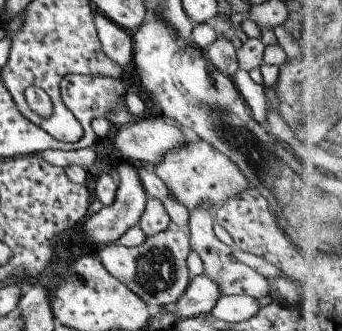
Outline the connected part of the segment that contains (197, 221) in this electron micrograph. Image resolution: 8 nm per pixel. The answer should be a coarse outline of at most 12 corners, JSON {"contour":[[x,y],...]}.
{"contour":[[202,203],[189,212],[189,247],[221,295],[268,294],[265,276],[232,256]]}

